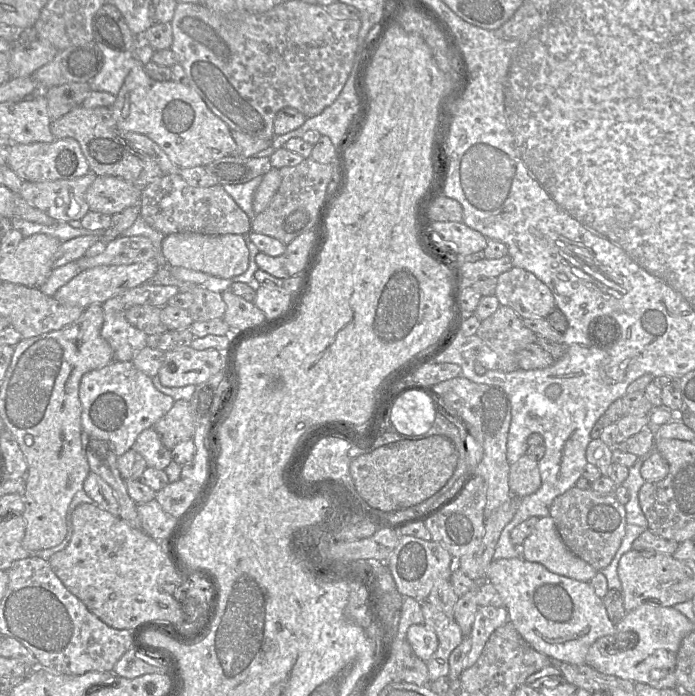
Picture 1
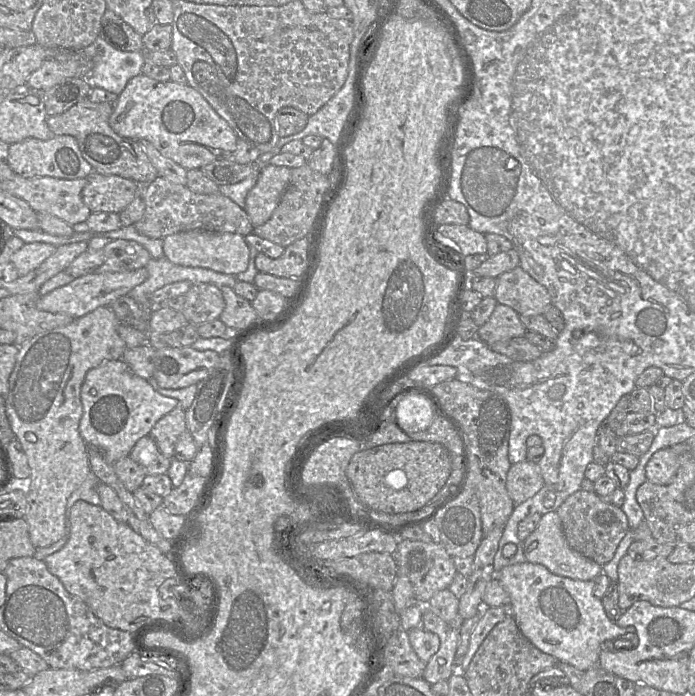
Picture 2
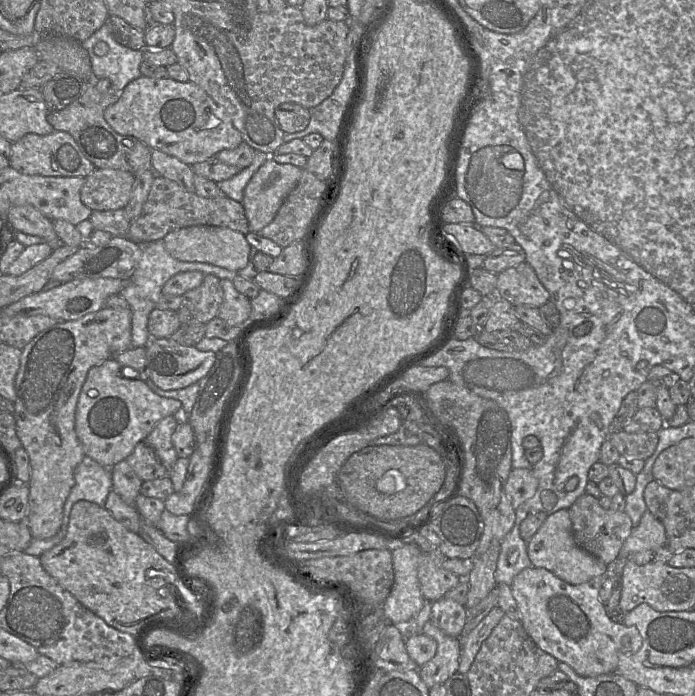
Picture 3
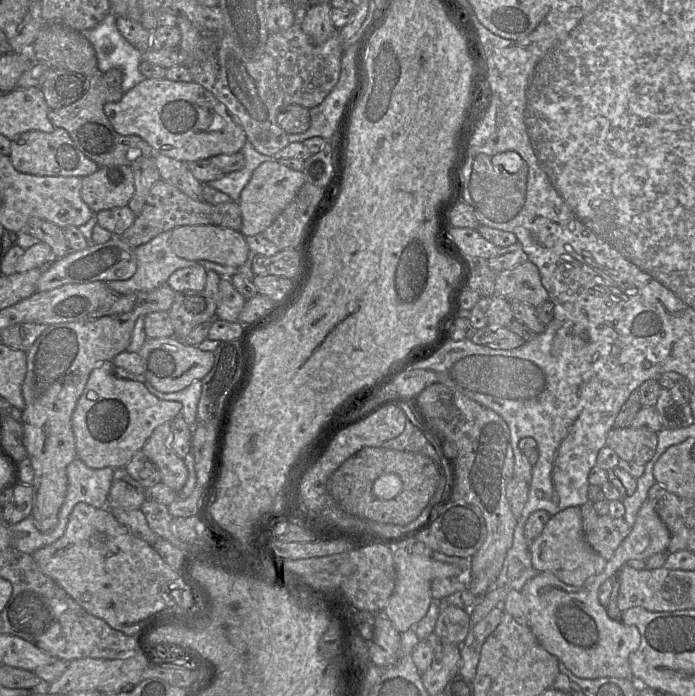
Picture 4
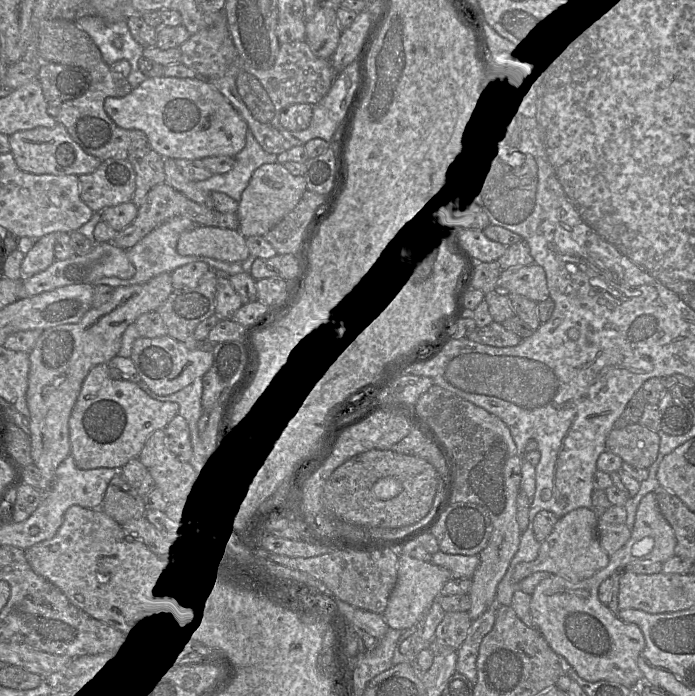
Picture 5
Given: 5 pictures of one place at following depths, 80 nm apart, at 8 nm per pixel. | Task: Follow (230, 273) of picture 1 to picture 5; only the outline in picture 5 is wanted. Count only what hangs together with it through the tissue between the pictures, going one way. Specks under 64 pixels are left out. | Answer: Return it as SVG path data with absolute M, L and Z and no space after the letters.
M201 225L184 231L176 249L181 256L203 256L232 263L242 263L250 256L246 238L238 230Z

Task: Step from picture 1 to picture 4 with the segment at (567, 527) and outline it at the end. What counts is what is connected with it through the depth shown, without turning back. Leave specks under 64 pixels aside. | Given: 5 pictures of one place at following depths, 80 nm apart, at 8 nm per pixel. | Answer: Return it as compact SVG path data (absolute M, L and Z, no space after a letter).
M590 500L581 505L580 510L586 542L608 561L631 528L623 517L614 518L609 514L598 514L594 509L594 503Z

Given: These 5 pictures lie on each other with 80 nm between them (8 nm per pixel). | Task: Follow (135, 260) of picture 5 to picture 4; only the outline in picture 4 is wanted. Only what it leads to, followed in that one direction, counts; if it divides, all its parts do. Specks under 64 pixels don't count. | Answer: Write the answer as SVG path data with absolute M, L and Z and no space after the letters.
M171 231L163 232L141 246L135 248L137 259L137 270L134 275L126 281L109 281L108 288L114 290L120 295L129 295L136 292L153 291L156 288L167 283L168 278L178 269L200 265L206 271L215 271L222 278L232 278L238 274L238 268L230 266L222 266L205 260L186 260L178 257L170 246Z

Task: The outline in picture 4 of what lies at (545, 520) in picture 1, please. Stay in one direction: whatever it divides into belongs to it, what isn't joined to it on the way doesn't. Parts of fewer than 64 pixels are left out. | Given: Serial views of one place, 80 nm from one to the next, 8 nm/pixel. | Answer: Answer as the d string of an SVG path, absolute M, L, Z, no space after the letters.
M579 506L568 507L550 517L542 533L530 541L532 566L538 572L549 571L565 584L580 586L593 575L601 573L607 563L584 538Z

